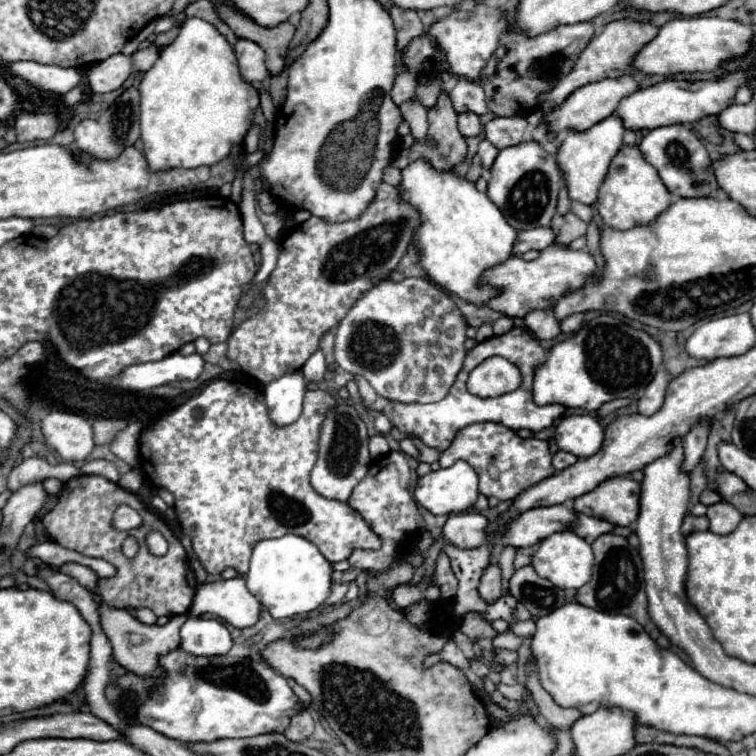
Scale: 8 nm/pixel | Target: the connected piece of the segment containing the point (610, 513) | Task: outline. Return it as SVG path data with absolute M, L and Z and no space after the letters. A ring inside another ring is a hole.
M614 477L578 497L572 509L576 513L606 519L614 525L634 525L640 515L640 483L626 477Z

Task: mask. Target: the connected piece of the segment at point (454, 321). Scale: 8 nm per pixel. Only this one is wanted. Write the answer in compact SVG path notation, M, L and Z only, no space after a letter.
M406 277L398 283L382 279L362 293L362 297L350 307L348 315L338 323L334 359L344 371L364 377L380 397L400 403L436 403L448 395L458 371L462 369L466 355L464 341L466 325L448 293L440 291L422 277Z

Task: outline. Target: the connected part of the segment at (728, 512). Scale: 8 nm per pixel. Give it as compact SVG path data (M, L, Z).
M720 501L716 505L710 505L706 517L710 519L710 531L712 533L718 533L718 535L732 533L738 527L738 523L742 521L740 511L736 511L736 507L732 507L726 501Z

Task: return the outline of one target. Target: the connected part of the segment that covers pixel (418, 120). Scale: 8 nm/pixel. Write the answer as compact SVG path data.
M404 103L404 107L400 107L402 115L404 115L404 121L410 125L412 129L412 137L416 141L426 141L426 129L428 129L428 123L426 123L426 109L420 107L420 103Z

